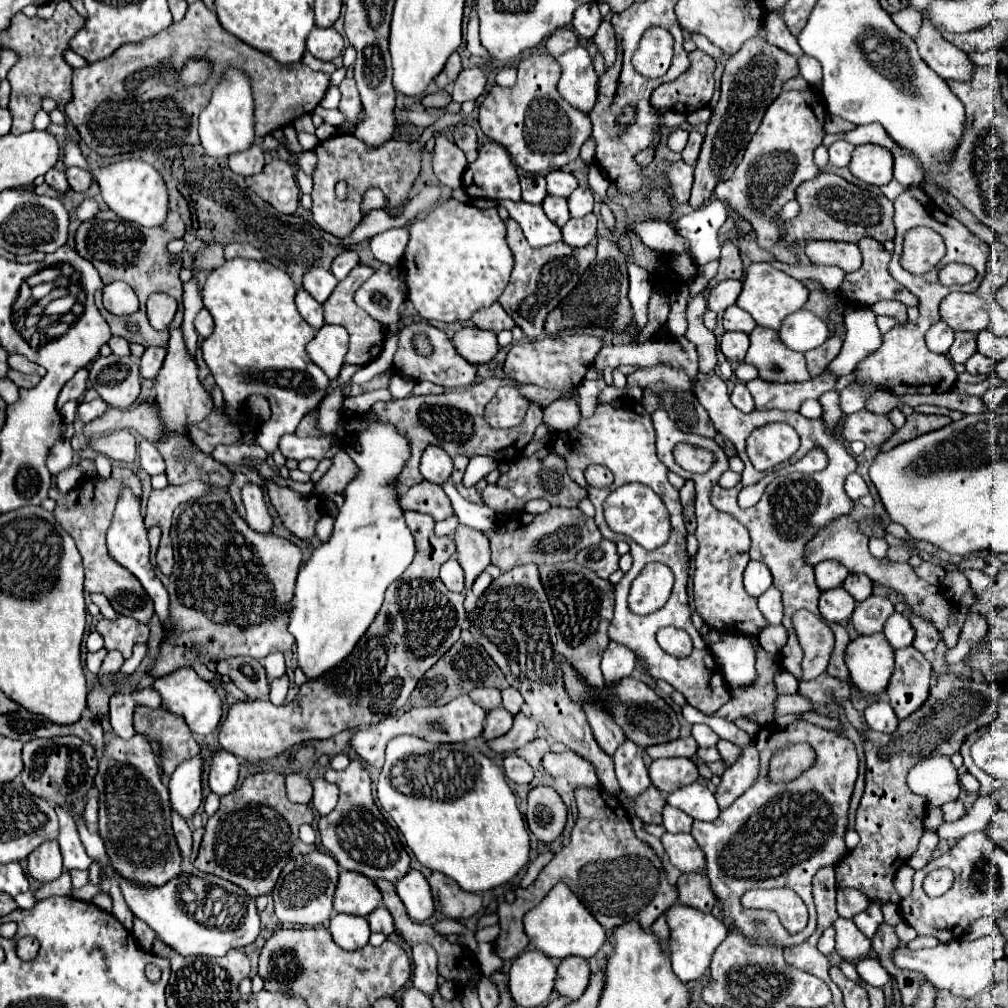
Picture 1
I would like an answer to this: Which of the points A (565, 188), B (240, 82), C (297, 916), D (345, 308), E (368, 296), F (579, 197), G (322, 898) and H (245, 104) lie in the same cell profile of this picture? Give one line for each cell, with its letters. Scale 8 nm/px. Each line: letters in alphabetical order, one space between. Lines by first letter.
A
B H
C G
D
E
F

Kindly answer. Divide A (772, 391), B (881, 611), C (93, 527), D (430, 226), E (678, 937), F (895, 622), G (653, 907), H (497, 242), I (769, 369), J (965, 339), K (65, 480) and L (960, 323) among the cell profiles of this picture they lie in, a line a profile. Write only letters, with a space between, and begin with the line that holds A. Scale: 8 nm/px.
A
B
C
D H
E
F
G
I
J
K
L

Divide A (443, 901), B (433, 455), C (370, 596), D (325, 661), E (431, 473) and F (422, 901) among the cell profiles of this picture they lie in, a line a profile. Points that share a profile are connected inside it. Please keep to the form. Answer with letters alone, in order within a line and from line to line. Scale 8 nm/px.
A
B E
C D
F

